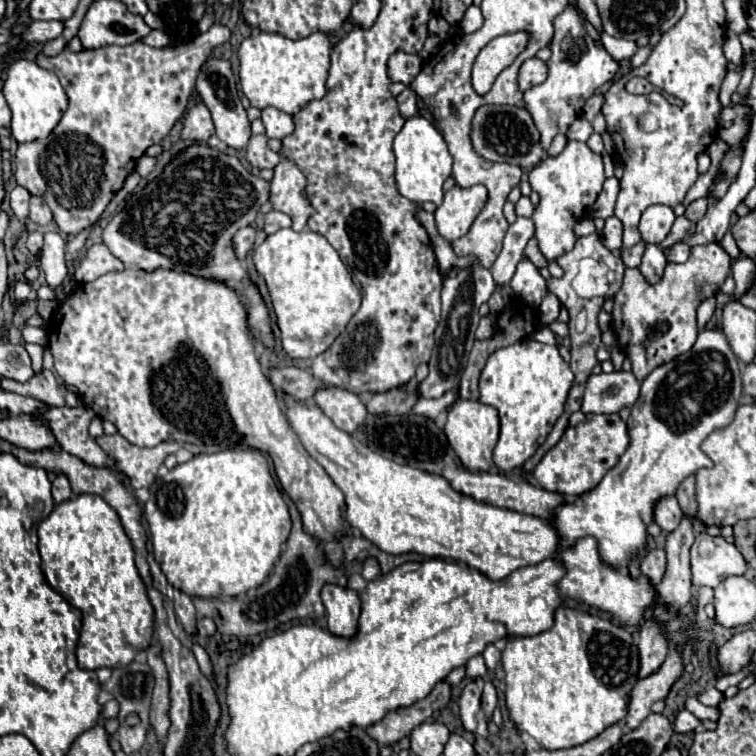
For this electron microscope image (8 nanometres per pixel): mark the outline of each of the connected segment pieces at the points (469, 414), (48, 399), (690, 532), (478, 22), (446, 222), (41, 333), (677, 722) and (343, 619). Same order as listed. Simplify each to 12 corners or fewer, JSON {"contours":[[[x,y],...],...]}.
{"contours":[[[458,400],[444,426],[462,464],[490,470],[500,420],[494,406]],[[50,370],[24,384],[2,378],[6,392],[65,406],[57,378]],[[682,516],[666,536],[668,568],[660,600],[684,610],[692,598],[690,546],[696,532]],[[472,4],[460,22],[464,34],[482,26],[480,8]],[[454,186],[436,208],[448,242],[466,236],[486,204],[486,188]],[[26,326],[22,336],[26,342],[48,344],[46,330]],[[688,710],[676,712],[674,732],[686,734],[700,726]],[[324,584],[328,630],[352,636],[360,616],[358,592]]]}

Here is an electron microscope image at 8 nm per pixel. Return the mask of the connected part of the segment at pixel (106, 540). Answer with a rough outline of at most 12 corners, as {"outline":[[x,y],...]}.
{"outline":[[80,494],[40,522],[42,572],[82,612],[82,670],[128,666],[154,608],[118,514]]}

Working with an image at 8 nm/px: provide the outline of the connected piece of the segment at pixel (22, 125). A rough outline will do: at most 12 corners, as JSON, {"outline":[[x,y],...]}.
{"outline":[[36,60],[8,66],[2,94],[12,138],[46,138],[68,98]]}

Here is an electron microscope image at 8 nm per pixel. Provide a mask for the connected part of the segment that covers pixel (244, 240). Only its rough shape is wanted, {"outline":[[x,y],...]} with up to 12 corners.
{"outline":[[240,228],[232,236],[232,248],[240,260],[254,246],[254,228]]}

